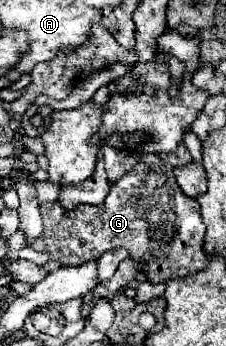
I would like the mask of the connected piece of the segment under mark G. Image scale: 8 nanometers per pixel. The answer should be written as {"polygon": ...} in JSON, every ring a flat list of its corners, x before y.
{"polygon":[[147,156,143,164,131,176,125,176,119,180,119,184,113,184,105,202,101,206,89,206,83,204,75,208,73,212,67,212,59,208,59,202,43,204,41,206,41,218,43,218,43,236,31,244,37,252,47,254,49,260,59,262,61,266,81,266,85,262,97,260,99,254,111,250,111,248,127,248,129,258,143,258,145,266,141,268,141,278,151,284,165,284,169,278,187,276,191,272,201,272,209,264,209,256,203,250,205,240,205,224,199,214,199,204,193,198,183,196,179,192,179,186,173,176,173,168,167,168,159,156]]}

